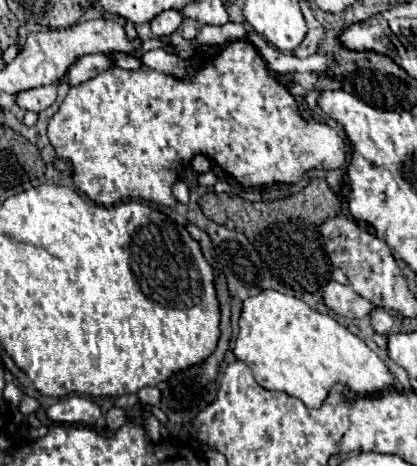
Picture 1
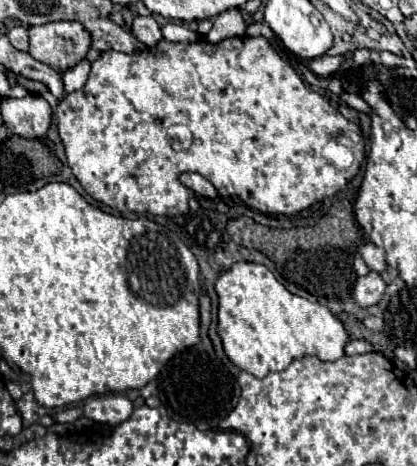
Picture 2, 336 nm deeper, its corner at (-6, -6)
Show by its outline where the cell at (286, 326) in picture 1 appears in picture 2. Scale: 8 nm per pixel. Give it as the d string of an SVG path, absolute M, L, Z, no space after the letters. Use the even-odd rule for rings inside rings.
M238 262L238 266L232 266L218 278L216 292L220 298L218 334L222 338L228 358L240 370L246 370L256 378L264 378L270 372L284 370L286 364L302 360L304 356L316 356L322 362L336 362L344 356L344 348L350 342L350 334L346 332L344 324L326 306L290 294L266 266L254 262Z

